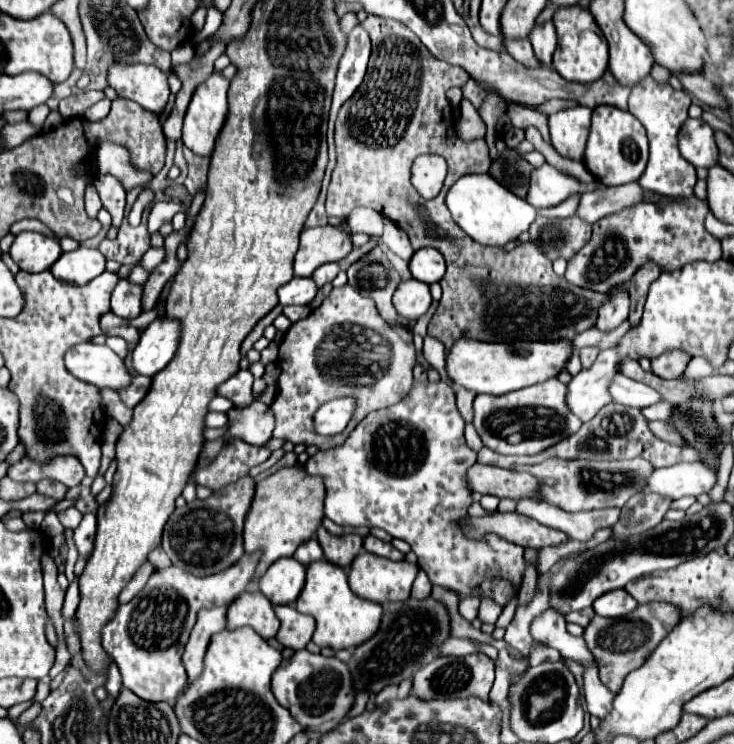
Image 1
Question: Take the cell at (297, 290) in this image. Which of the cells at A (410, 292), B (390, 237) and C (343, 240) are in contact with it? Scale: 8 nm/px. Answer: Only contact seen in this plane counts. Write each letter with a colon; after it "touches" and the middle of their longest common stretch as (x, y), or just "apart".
A: apart
B: apart
C: touches (303, 276)

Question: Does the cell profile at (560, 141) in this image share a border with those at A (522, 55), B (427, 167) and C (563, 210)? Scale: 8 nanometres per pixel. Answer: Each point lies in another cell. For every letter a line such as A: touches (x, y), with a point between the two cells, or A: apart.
A: apart
B: apart
C: apart

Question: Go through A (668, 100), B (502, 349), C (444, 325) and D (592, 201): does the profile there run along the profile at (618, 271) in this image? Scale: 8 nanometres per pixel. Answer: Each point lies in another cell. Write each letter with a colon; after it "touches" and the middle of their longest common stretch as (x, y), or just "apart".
A: touches (684, 197)
B: apart
C: touches (583, 288)
D: touches (619, 211)

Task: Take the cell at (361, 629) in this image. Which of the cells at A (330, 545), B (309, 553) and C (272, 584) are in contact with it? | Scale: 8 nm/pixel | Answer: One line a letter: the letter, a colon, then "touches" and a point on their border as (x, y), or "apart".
A: touches (335, 564)
B: touches (314, 561)
C: touches (303, 585)

